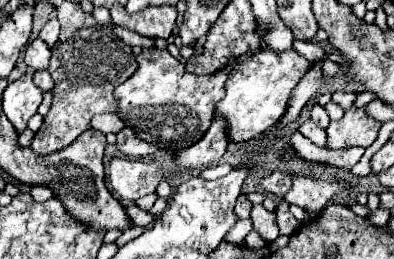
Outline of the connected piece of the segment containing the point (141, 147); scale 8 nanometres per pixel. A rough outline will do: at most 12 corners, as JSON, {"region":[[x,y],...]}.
{"region":[[129,127],[117,133],[117,149],[131,159],[147,157],[157,147]]}

